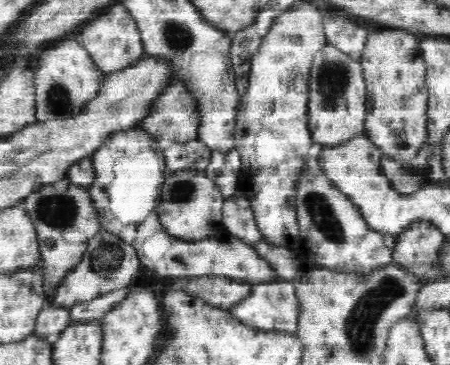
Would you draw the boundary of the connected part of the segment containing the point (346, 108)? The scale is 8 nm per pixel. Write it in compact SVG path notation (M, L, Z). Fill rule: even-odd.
M326 43L315 52L310 69L309 127L313 142L322 147L341 144L347 139L365 133L364 123L368 112L368 89L361 62L351 59L344 51Z

